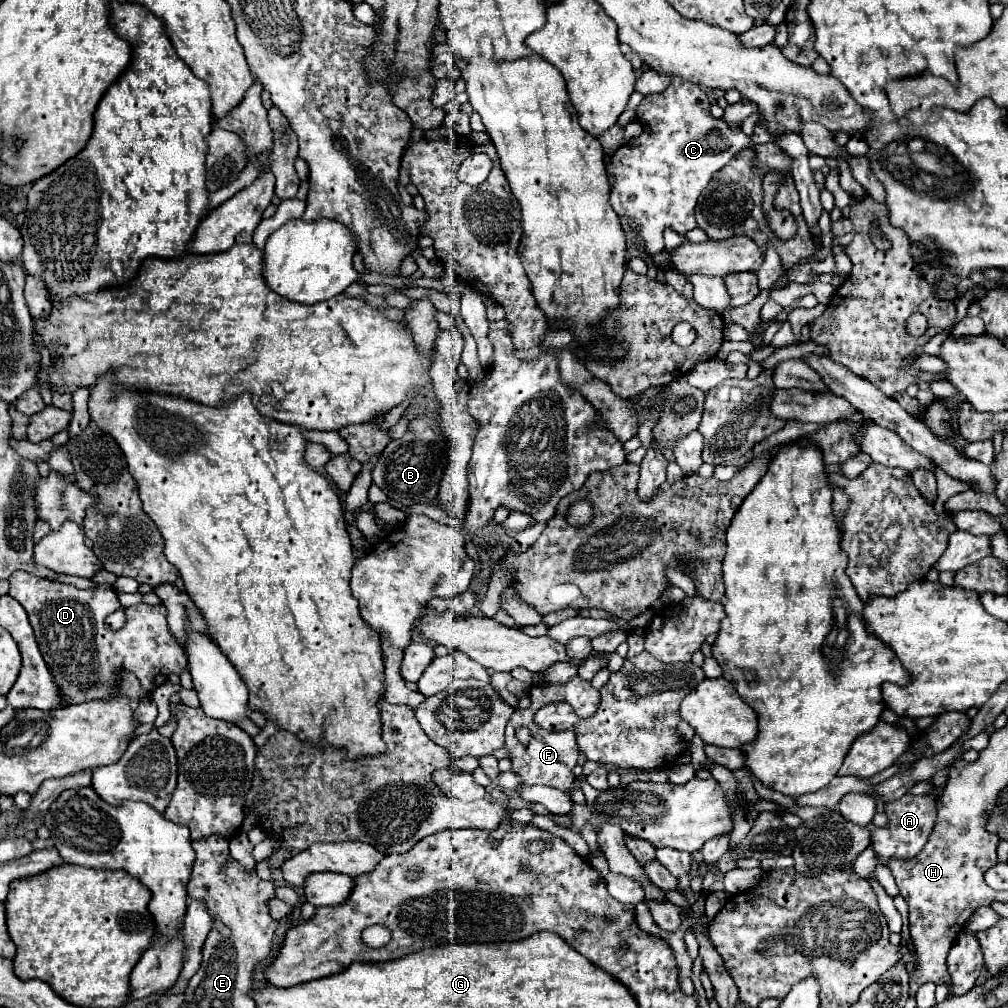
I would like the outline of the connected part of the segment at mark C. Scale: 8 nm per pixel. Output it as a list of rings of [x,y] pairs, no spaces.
[[[675,76],[673,82],[669,84],[667,90],[657,92],[653,96],[645,96],[643,102],[635,108],[635,116],[643,126],[643,134],[639,138],[633,138],[625,142],[609,160],[607,164],[607,174],[615,178],[611,186],[611,206],[613,210],[627,220],[627,226],[633,232],[631,244],[637,246],[643,242],[643,248],[647,254],[655,256],[665,250],[663,244],[663,230],[673,228],[680,235],[686,235],[691,228],[695,228],[695,204],[703,188],[709,184],[713,174],[725,166],[741,148],[753,148],[757,152],[755,162],[757,164],[767,164],[773,170],[783,170],[785,166],[791,168],[791,158],[775,144],[753,144],[749,136],[741,132],[737,124],[727,124],[725,120],[717,120],[709,112],[711,102],[705,94],[703,88],[697,88],[695,84],[689,84],[681,76]]]

